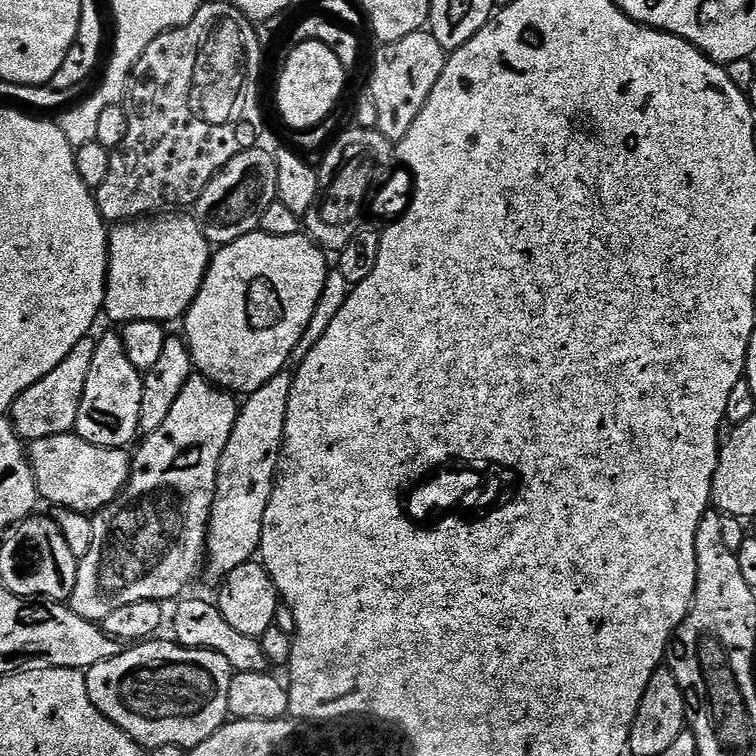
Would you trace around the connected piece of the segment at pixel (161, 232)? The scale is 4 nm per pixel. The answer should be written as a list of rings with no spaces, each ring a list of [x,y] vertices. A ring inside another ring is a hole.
[[[160,214],[155,218],[141,218],[139,220],[129,220],[115,225],[108,233],[108,285],[104,295],[104,312],[112,320],[117,320],[117,325],[123,326],[129,324],[132,320],[159,320],[169,322],[168,320],[179,321],[188,307],[194,302],[198,290],[202,286],[204,276],[208,272],[208,261],[212,259],[214,252],[210,247],[204,231],[200,224],[191,215],[188,216],[168,216],[169,214]]]

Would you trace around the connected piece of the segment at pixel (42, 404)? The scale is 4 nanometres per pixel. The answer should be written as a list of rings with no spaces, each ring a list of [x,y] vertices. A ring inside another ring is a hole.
[[[91,335],[82,338],[46,378],[42,378],[34,386],[30,386],[12,403],[10,419],[16,427],[21,440],[31,442],[50,438],[51,436],[69,435],[76,427],[78,406],[82,406],[82,394],[86,390],[86,378],[90,378],[90,362],[94,362],[96,340]]]

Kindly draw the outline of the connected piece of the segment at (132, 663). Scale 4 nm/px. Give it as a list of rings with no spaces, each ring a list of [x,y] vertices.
[[[153,638],[125,647],[114,658],[98,662],[98,666],[87,669],[86,686],[90,702],[114,726],[118,726],[134,742],[146,749],[158,746],[182,746],[185,750],[197,748],[206,738],[224,727],[229,719],[228,699],[230,682],[234,675],[230,662],[222,654],[205,648],[184,648],[171,639]]]

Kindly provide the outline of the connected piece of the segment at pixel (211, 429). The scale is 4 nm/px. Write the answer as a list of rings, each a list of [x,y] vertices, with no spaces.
[[[193,378],[186,382],[182,394],[178,394],[178,402],[174,402],[166,422],[162,422],[154,434],[143,437],[144,445],[132,456],[132,475],[128,485],[120,491],[113,504],[107,504],[92,516],[94,543],[90,545],[86,558],[76,565],[76,581],[70,601],[70,607],[78,615],[102,622],[114,614],[114,610],[130,606],[130,602],[157,598],[169,602],[185,595],[184,587],[202,572],[206,560],[216,471],[222,450],[226,450],[226,442],[230,442],[237,411],[238,400],[233,393],[217,388],[203,378]]]

